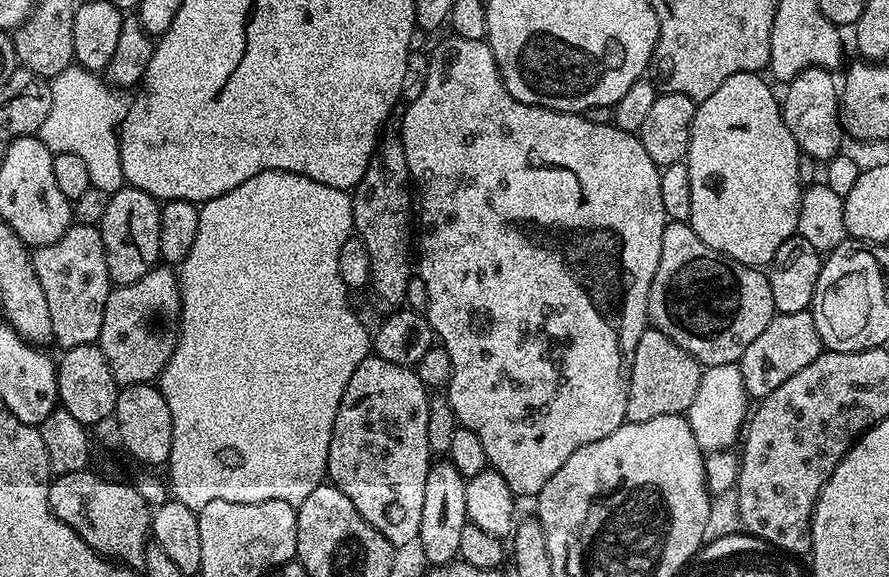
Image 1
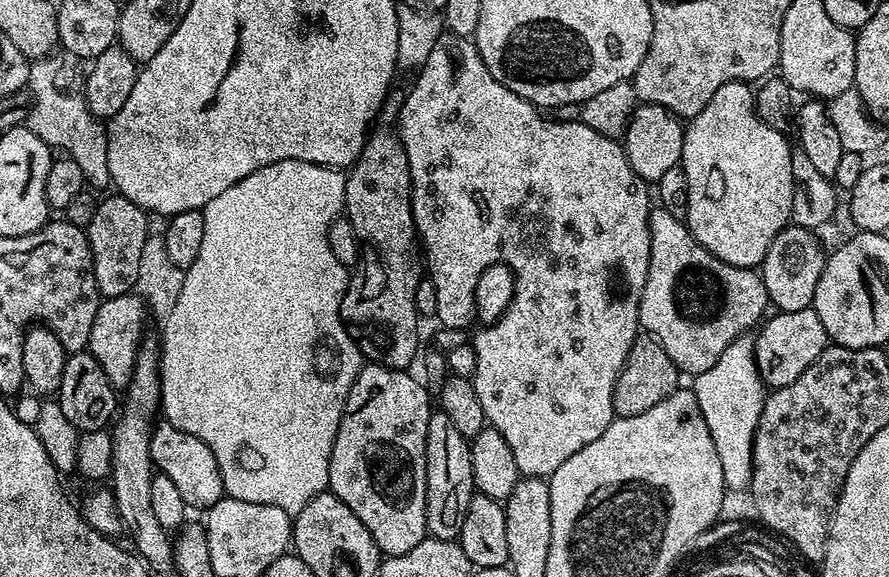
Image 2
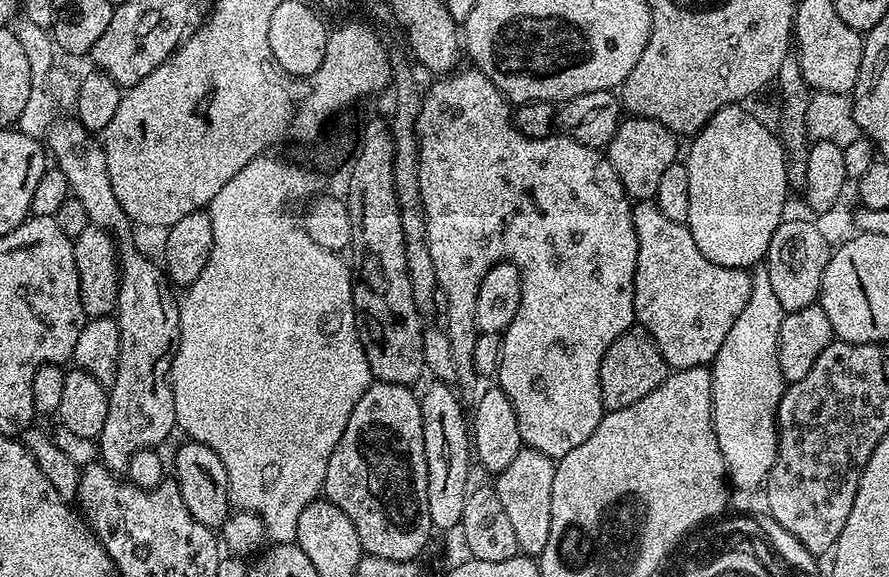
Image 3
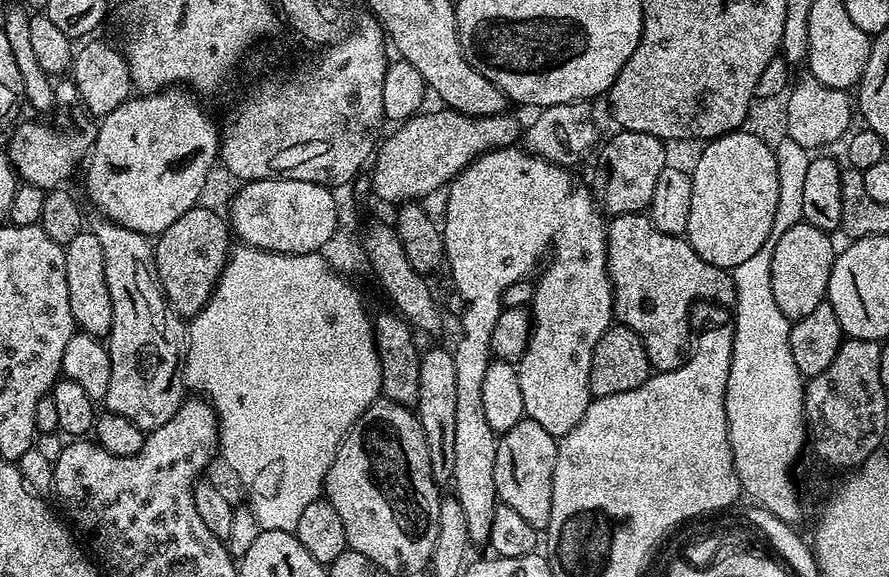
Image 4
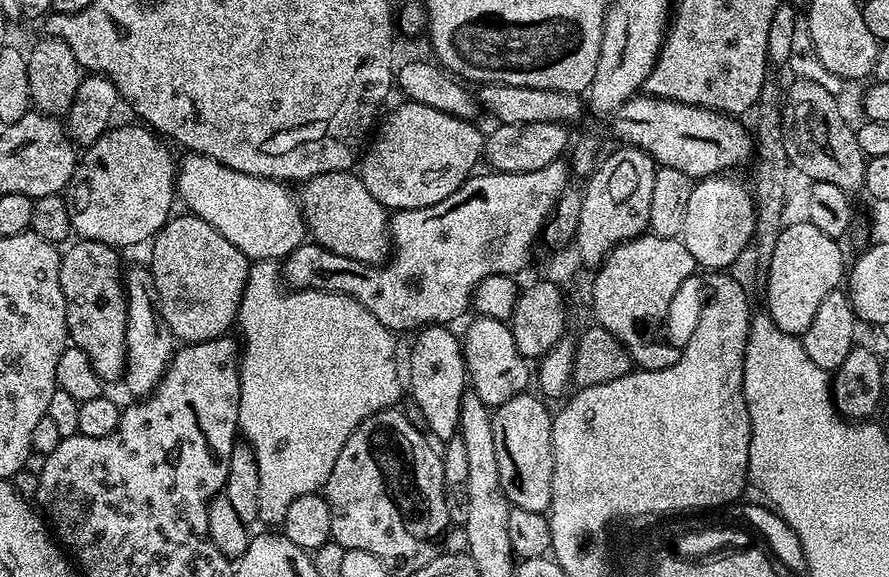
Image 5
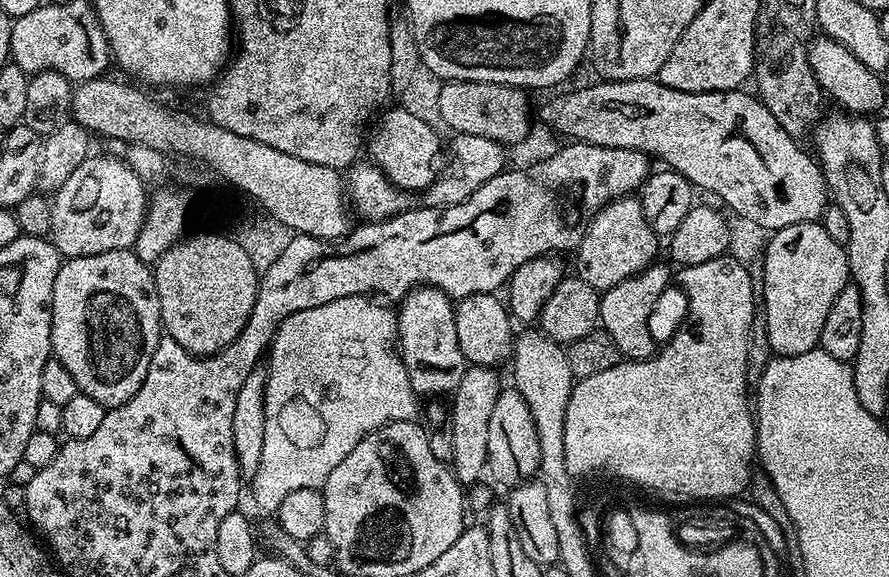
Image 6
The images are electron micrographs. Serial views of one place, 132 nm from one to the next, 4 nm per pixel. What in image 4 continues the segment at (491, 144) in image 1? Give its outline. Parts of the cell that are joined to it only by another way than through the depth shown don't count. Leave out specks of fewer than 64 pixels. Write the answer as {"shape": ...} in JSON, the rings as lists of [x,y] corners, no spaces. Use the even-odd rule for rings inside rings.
{"shape":[[[516,146],[484,152],[448,184],[444,222],[442,220],[446,269],[452,275],[451,287],[464,300],[464,310],[458,317],[460,337],[456,340],[456,348],[451,349],[454,370],[458,373],[465,371],[464,364],[472,368],[485,359],[484,355],[489,355],[486,322],[495,320],[496,315],[501,312],[506,282],[525,279],[551,246],[550,262],[544,274],[539,280],[537,278],[533,289],[530,301],[533,331],[523,358],[517,365],[517,372],[525,415],[557,438],[564,436],[578,424],[592,401],[589,374],[594,346],[605,330],[612,326],[615,315],[612,283],[608,274],[606,216],[598,207],[593,193],[592,196],[588,193],[587,186],[579,184],[568,172],[571,171],[567,167],[551,164],[550,161]]]}

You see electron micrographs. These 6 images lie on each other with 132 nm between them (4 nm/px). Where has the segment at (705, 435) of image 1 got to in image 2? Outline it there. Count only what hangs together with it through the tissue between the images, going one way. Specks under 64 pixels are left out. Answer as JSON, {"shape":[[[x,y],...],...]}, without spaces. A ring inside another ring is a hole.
{"shape":[[[751,335],[739,336],[726,350],[722,350],[722,358],[710,366],[702,374],[698,374],[690,384],[690,390],[698,398],[698,406],[702,410],[702,418],[706,418],[706,426],[710,430],[710,438],[714,438],[714,450],[718,450],[718,462],[722,462],[722,478],[724,487],[729,493],[747,493],[752,487],[752,443],[754,430],[758,426],[758,418],[762,414],[762,406],[766,395],[766,385],[756,369],[756,341]]]}

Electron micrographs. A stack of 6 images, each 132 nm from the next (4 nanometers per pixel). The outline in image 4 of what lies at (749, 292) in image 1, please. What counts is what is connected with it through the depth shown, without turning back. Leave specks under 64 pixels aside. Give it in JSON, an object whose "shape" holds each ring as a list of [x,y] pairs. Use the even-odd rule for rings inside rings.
{"shape":[[[639,212],[612,216],[607,221],[606,227],[608,274],[609,281],[612,283],[615,319],[630,330],[634,330],[638,338],[642,338],[642,346],[646,346],[646,354],[656,372],[669,372],[682,366],[690,351],[690,337],[693,335],[692,324],[688,321],[692,316],[692,307],[699,300],[713,300],[716,304],[728,304],[728,306],[735,305],[736,287],[732,281],[731,271],[706,262],[706,258],[699,256],[689,246],[684,236],[662,234],[652,225],[647,215]]]}

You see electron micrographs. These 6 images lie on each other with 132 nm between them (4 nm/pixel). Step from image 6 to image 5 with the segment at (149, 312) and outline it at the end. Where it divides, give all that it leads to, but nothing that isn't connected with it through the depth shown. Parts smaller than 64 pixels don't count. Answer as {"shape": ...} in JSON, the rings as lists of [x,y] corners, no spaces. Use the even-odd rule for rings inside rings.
{"shape":[[[77,239],[63,249],[60,258],[60,281],[66,298],[66,318],[71,343],[86,350],[90,364],[105,382],[119,381],[124,374],[126,358],[126,322],[128,298],[122,283],[121,253],[111,244]]]}

